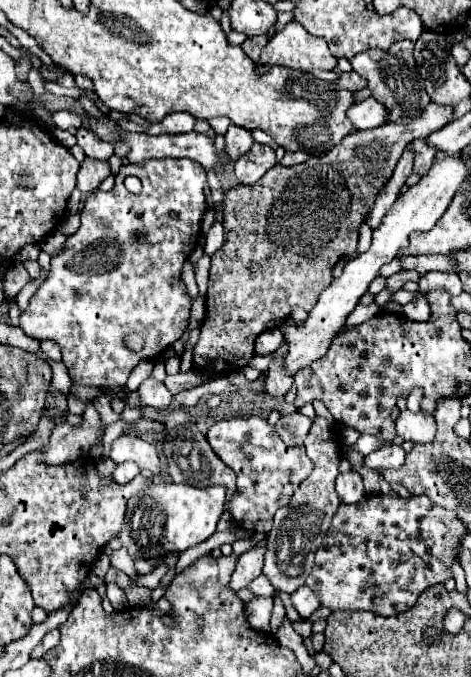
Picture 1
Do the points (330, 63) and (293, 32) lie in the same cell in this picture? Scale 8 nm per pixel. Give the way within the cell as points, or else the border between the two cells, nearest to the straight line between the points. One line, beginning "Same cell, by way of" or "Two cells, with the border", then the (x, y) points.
Same cell, by way of (311, 51)

